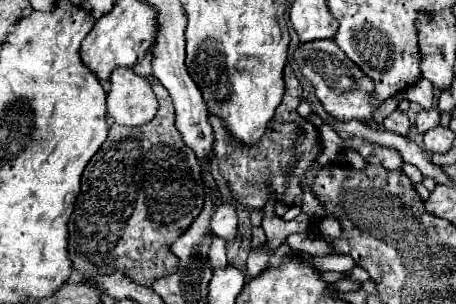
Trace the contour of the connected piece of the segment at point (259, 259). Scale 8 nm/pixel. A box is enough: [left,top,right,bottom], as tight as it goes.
[246,253,268,277]

